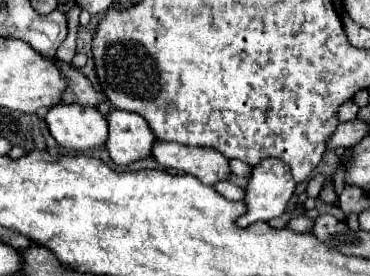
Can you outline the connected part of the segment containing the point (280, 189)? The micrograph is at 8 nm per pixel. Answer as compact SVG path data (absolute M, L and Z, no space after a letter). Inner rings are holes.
M266 158L252 168L248 186L244 190L246 212L236 220L238 226L250 226L258 220L268 222L282 216L288 200L292 198L296 182L288 166L276 158Z

